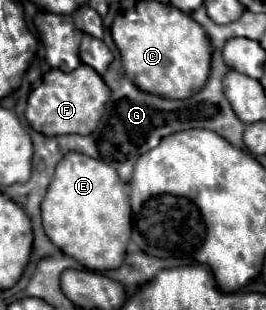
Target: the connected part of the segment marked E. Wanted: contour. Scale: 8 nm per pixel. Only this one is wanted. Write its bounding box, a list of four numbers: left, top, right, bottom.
[41,152,131,272]

